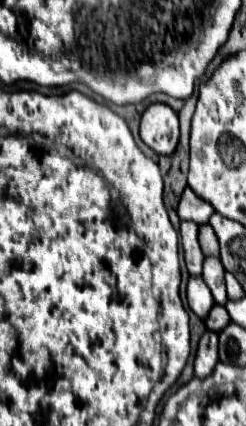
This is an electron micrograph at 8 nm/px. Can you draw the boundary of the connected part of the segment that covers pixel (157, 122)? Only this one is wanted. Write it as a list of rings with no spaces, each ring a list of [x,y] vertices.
[[[164,103],[148,105],[140,119],[140,139],[158,155],[172,155],[178,137],[178,115]]]

